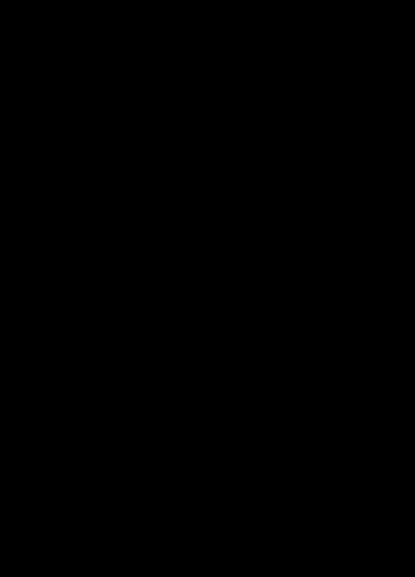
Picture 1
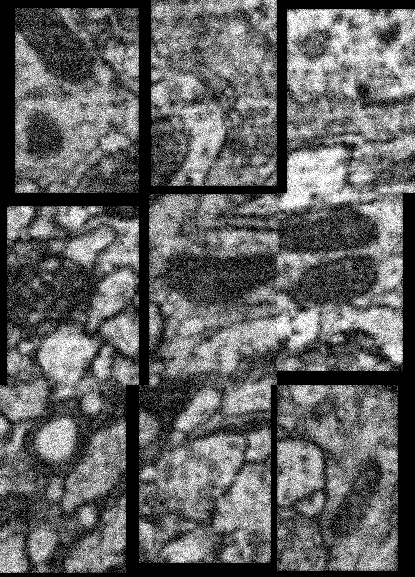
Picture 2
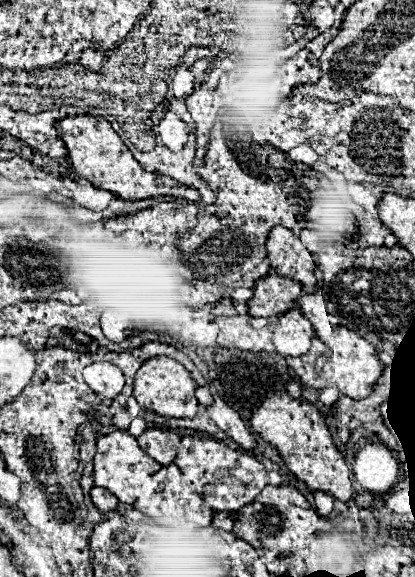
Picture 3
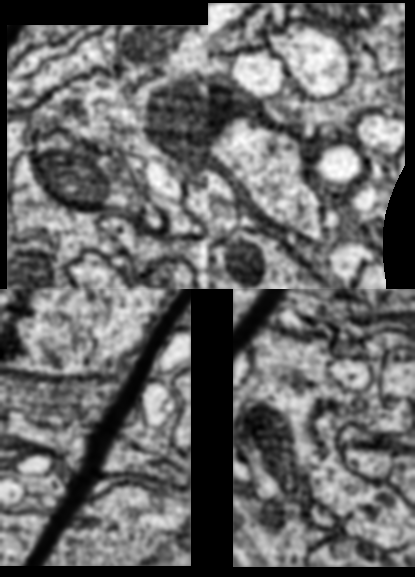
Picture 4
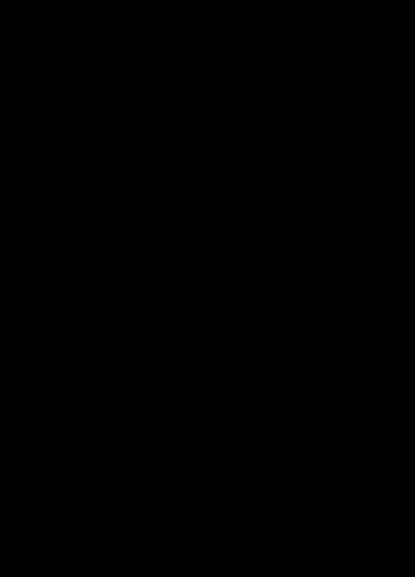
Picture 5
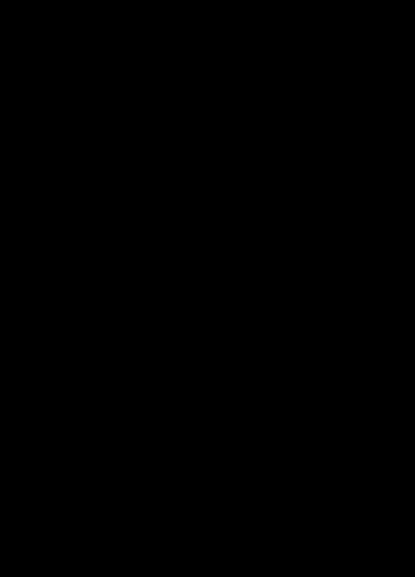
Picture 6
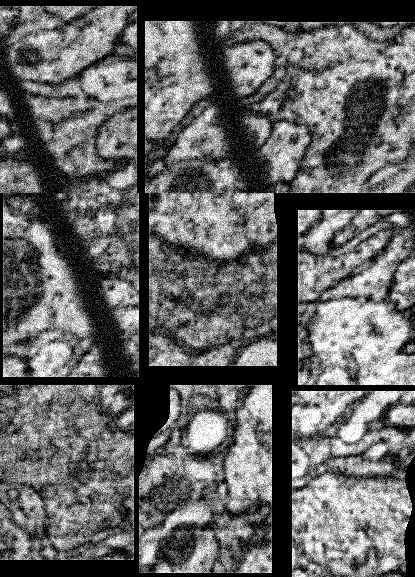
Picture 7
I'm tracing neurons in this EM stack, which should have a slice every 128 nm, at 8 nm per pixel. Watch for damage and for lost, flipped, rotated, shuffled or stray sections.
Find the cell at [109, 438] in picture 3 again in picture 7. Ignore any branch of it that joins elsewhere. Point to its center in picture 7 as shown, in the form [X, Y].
[277, 158]

